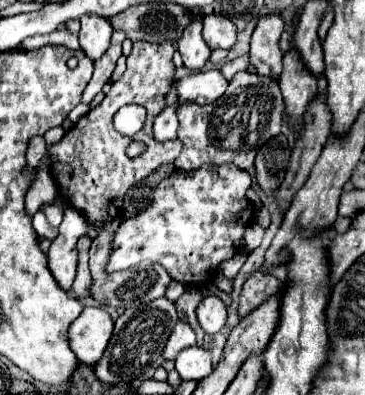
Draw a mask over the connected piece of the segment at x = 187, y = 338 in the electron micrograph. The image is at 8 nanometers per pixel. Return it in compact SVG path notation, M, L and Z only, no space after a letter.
M178 322L166 348L164 348L164 358L166 360L174 360L178 356L178 352L182 352L184 348L190 348L196 344L196 334L190 328L188 322Z

